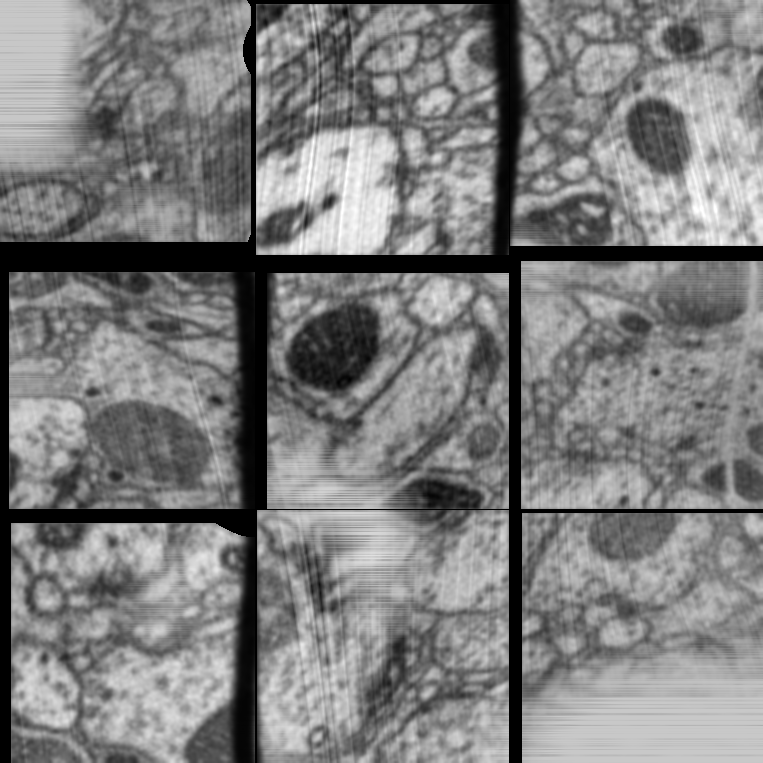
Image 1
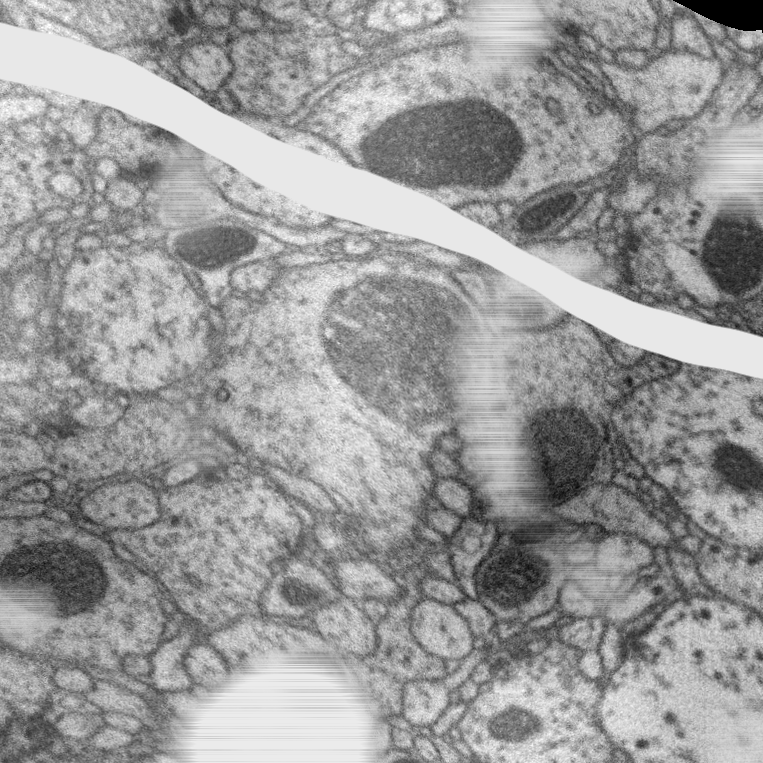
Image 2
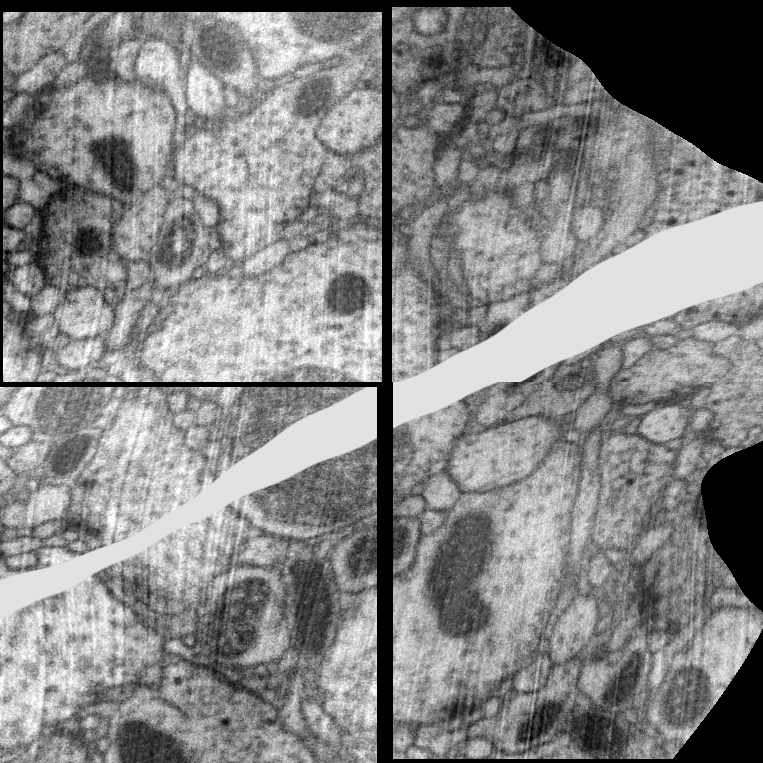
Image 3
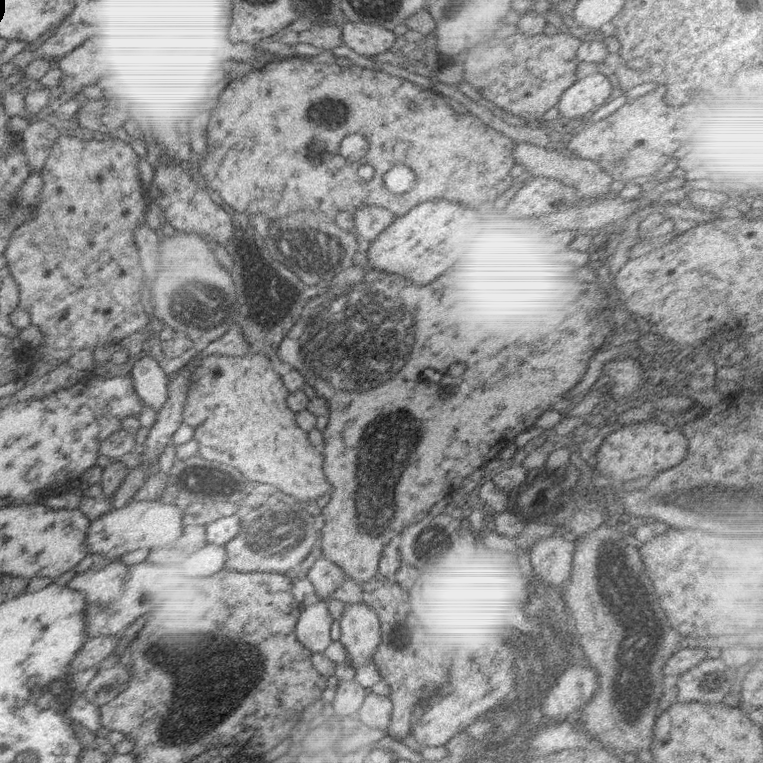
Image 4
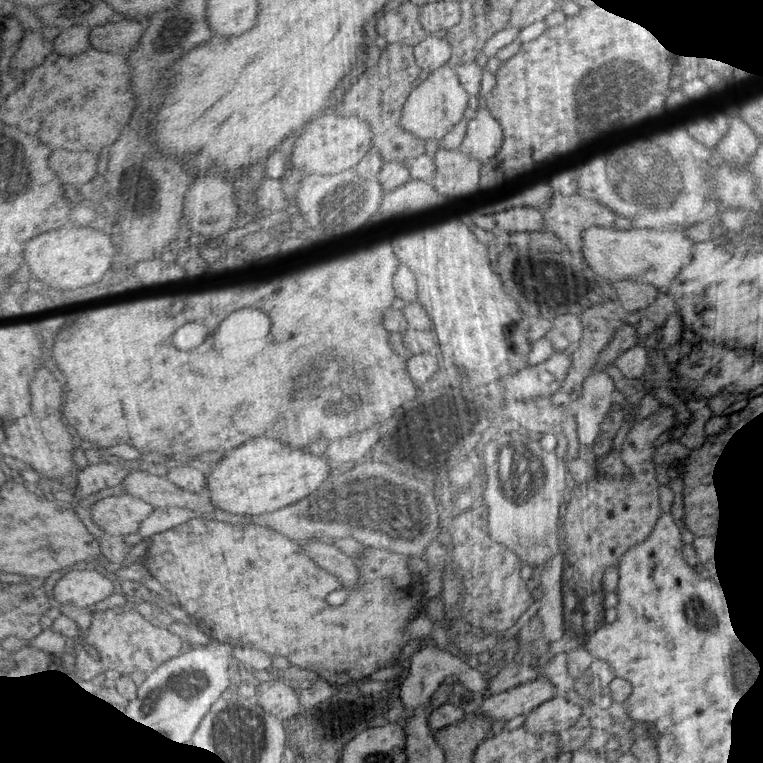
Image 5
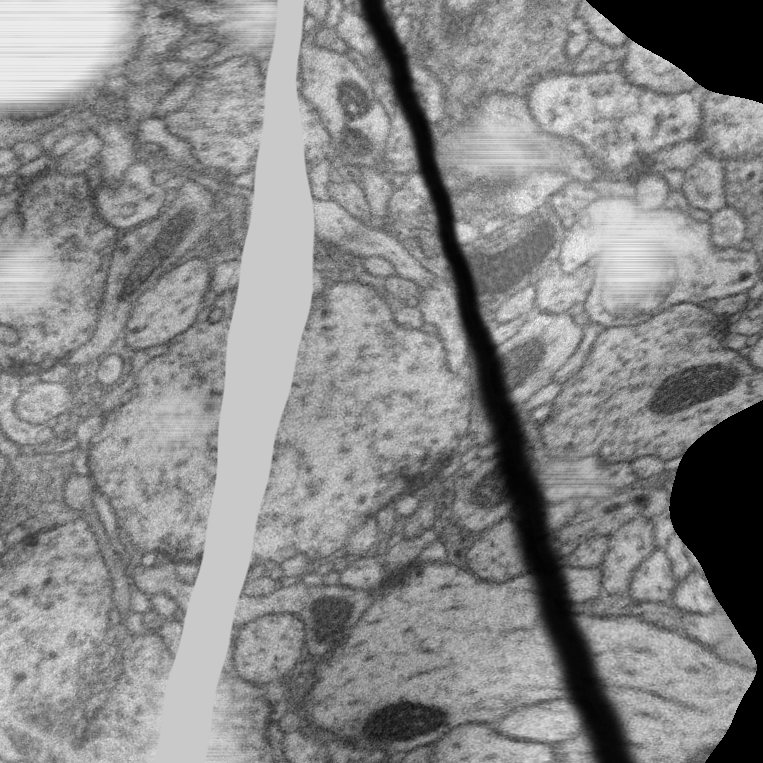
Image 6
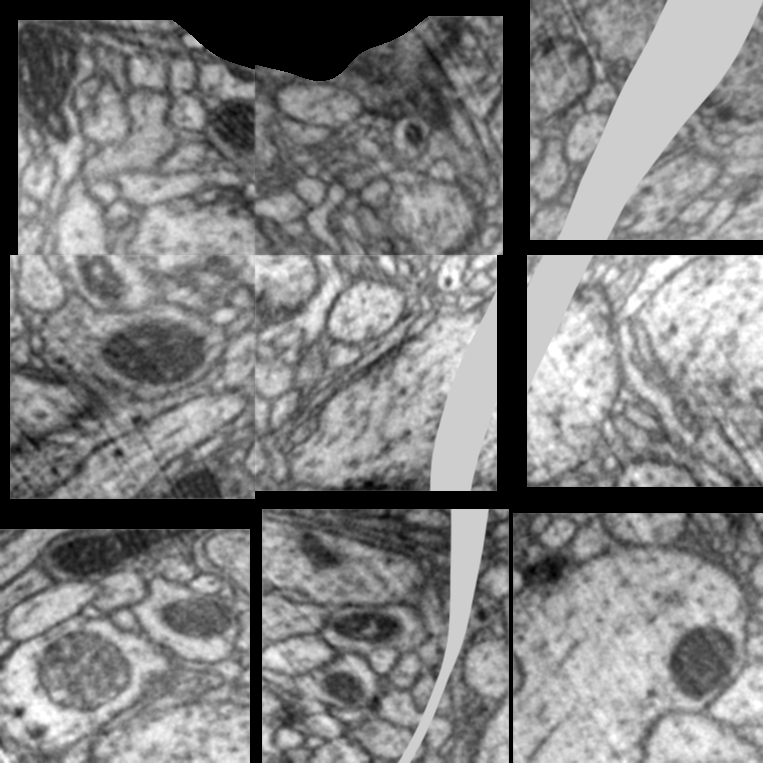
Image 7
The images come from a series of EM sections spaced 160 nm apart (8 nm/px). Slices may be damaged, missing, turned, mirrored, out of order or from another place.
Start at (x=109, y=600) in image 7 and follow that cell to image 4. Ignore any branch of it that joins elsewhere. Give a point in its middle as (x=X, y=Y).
(x=193, y=539)

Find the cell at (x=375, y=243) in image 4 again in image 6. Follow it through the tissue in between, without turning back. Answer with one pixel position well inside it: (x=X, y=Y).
(x=174, y=303)

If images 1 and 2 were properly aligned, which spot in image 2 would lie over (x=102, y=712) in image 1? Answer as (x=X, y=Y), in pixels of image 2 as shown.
(x=607, y=135)

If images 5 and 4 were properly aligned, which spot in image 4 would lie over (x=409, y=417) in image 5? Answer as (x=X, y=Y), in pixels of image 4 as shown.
(x=300, y=323)

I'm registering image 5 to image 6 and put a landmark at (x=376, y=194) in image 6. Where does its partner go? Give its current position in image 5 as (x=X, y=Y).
(x=477, y=436)

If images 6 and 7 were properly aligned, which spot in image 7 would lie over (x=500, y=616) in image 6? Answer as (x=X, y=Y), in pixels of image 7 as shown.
(x=539, y=704)

